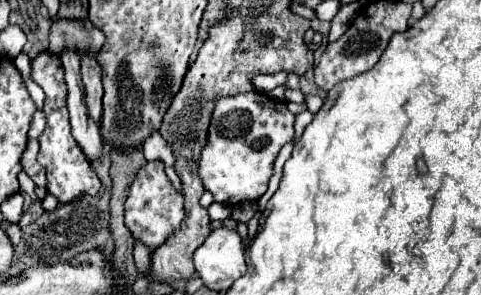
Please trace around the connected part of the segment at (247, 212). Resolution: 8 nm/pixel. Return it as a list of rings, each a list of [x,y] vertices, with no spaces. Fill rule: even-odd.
[[[257,201],[237,205],[233,209],[231,218],[235,219],[237,222],[247,224],[248,221],[255,215],[257,207]]]

